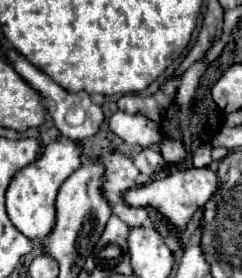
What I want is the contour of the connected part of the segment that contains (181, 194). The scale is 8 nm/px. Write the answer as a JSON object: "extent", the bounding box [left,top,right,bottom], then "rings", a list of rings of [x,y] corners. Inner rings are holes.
{"extent":[123,167,217,231],"rings":[[[205,167],[205,169],[185,169],[185,171],[177,171],[165,179],[155,179],[151,181],[149,185],[143,185],[143,187],[135,187],[135,189],[129,189],[123,199],[131,205],[131,207],[155,207],[157,211],[161,211],[169,223],[173,223],[173,227],[177,231],[183,231],[185,225],[189,223],[189,219],[193,217],[193,213],[201,207],[205,207],[205,203],[211,199],[211,195],[215,193],[217,189],[217,175]]]}

